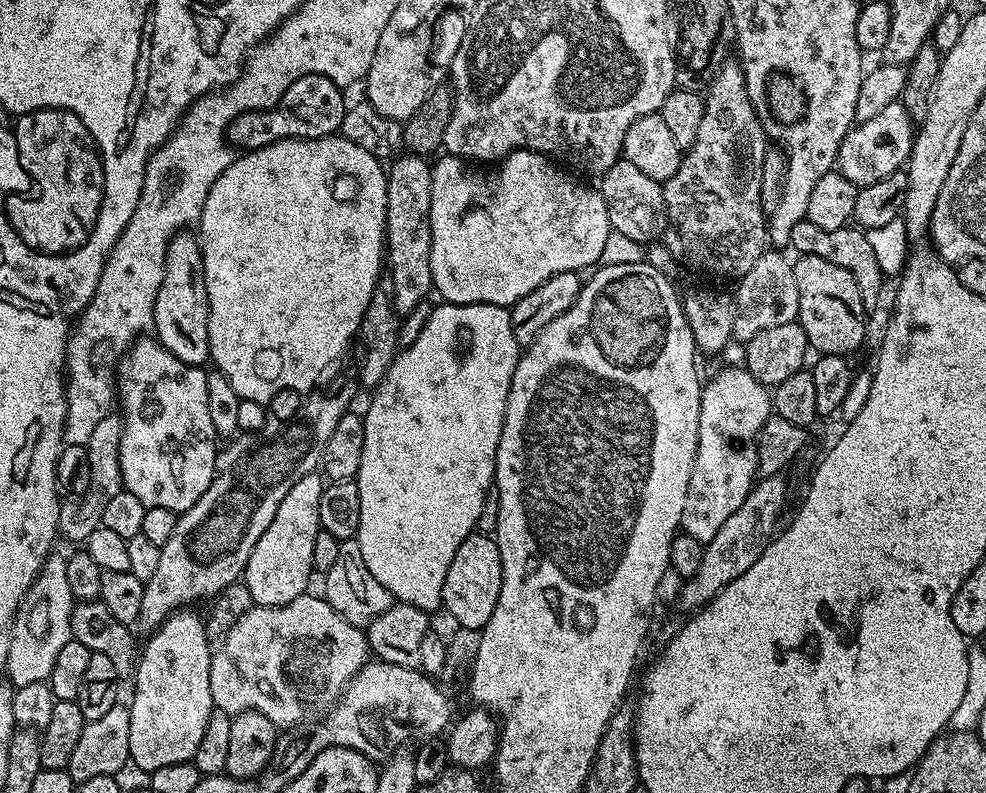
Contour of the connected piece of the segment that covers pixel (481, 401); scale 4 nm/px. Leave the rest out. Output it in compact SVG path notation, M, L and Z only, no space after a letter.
M437 303L433 307L426 326L414 338L409 348L397 351L384 381L376 385L371 393L372 405L363 413L366 442L362 442L362 466L358 466L355 482L358 486L358 498L362 502L362 518L354 539L362 550L362 562L366 562L366 570L390 590L393 601L418 606L429 614L441 607L442 582L446 582L446 570L450 570L450 562L454 562L454 553L462 542L476 531L478 514L482 514L482 506L486 502L486 494L494 487L496 478L496 451L502 438L502 422L506 414L506 402L510 394L510 386L514 378L514 370L520 361L522 345L514 338L512 314L507 307L499 304L449 304Z

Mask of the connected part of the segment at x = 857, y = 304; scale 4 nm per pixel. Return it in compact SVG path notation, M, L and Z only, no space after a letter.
M797 255L792 269L794 279L798 282L798 322L806 330L809 349L826 356L852 354L864 340L866 315L858 282L854 282L854 274L817 256Z

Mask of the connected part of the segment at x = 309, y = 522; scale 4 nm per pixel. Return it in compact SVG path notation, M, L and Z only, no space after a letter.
M319 471L298 478L298 482L290 486L286 498L282 498L282 506L278 506L274 522L270 522L270 526L266 526L266 534L258 538L258 546L254 546L254 554L250 554L250 562L245 566L242 577L243 587L251 594L253 605L281 608L286 602L294 602L294 598L309 591L308 579L314 576L314 538L318 538L322 531L318 502L322 502L325 483L325 477Z

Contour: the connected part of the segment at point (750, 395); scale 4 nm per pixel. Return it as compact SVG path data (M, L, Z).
M739 366L740 368L724 368L712 381L705 383L700 390L700 417L698 418L698 450L694 458L694 470L690 474L690 486L686 490L686 506L682 506L682 518L680 519L680 526L683 535L693 536L701 540L704 545L708 544L722 527L722 522L729 518L730 514L741 506L747 494L753 488L754 481L757 479L756 474L756 460L758 464L758 444L757 437L764 431L764 423L767 422L768 417L773 415L772 397L769 389L762 382L758 382L758 378L754 378L754 374L748 372L747 367Z

